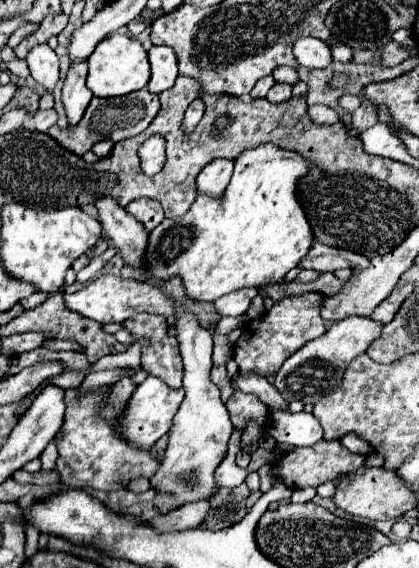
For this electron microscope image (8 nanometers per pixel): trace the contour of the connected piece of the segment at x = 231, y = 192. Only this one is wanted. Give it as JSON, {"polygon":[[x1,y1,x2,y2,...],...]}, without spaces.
{"polygon":[[264,145,244,151,244,155,236,159,234,175,226,189,226,195,218,201,198,195,186,215,178,219,164,219,148,235,142,265,124,265,120,277,150,283,150,279,168,281,178,275,182,279,188,299,192,301,216,301,218,297,244,287,258,289,262,285,282,281,284,275,300,263,300,259,308,253,314,241,314,237,310,235,310,223,306,223,306,215,302,215,302,207,298,207,298,199,294,195,296,183,302,175,306,175,308,167,308,159,302,159,302,155,294,151,282,151,276,145]]}

